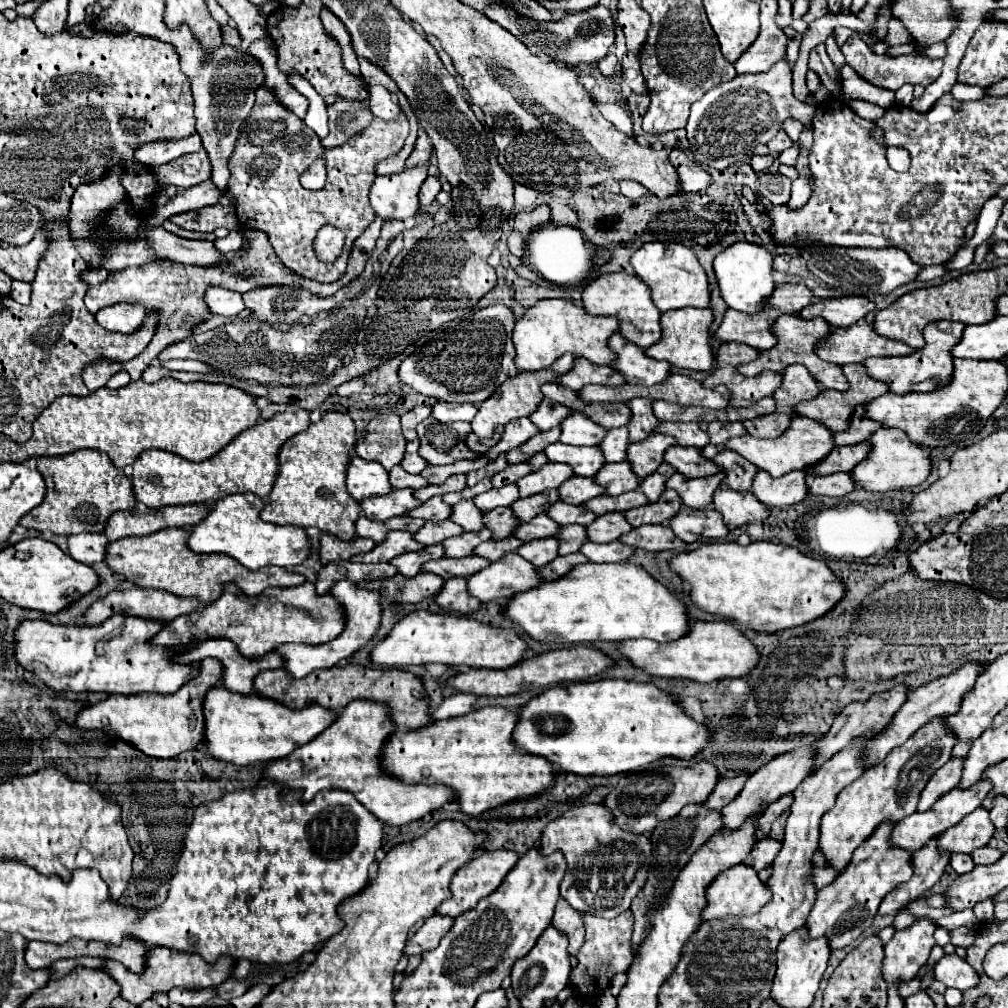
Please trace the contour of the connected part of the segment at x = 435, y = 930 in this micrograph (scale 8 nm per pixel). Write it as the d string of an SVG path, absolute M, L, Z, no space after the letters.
M433 915L431 919L427 919L421 929L407 941L407 947L403 949L407 957L411 955L421 955L425 951L431 951L437 947L437 943L445 937L445 933L451 929L453 925L453 917L441 917L441 915Z

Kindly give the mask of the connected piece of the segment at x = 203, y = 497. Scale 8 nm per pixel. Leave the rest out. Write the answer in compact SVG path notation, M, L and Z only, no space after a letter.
M289 405L287 411L277 413L273 419L257 423L255 427L239 433L225 449L221 449L215 457L193 463L183 457L177 457L167 451L145 451L133 463L133 493L137 501L145 503L149 509L159 509L167 505L187 505L187 503L203 503L213 505L229 493L255 493L263 499L269 497L273 483L277 479L279 463L279 447L291 439L293 435L305 431L311 425L309 411L297 405Z

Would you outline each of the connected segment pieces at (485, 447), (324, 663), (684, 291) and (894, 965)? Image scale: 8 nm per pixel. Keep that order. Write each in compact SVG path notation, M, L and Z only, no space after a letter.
M497 427L495 435L493 435L493 437L489 437L489 439L479 439L475 433L471 433L471 435L467 437L467 445L469 445L477 455L483 455L483 453L487 453L493 445L497 445L497 443L499 443L501 435L503 435L503 427Z
M339 581L333 585L333 589L329 591L339 603L341 607L345 609L347 613L347 625L345 625L345 631L329 641L329 643L323 643L319 647L309 647L309 645L295 645L295 643L287 643L287 645L281 645L277 647L277 651L285 657L285 671L289 671L295 679L301 679L301 677L307 677L311 671L315 669L331 669L335 667L339 661L343 659L349 659L355 651L359 651L363 645L367 645L379 625L381 625L381 613L383 613L383 607L381 607L381 595L377 591L369 591L369 589L363 589L359 587L357 583L351 583L351 581Z
M645 243L633 257L631 265L635 273L651 287L657 309L671 311L681 307L709 307L711 291L705 269L691 249L681 243Z
M921 917L915 925L905 931L897 931L893 939L885 945L885 957L881 975L887 985L907 983L917 977L919 969L927 963L931 947L935 945L933 939L935 925Z

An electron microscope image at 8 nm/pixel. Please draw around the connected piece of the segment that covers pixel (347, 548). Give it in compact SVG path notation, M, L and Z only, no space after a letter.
M323 535L321 539L321 563L327 565L331 561L349 561L353 555L367 553L375 547L373 539L351 539L339 541L335 535Z

